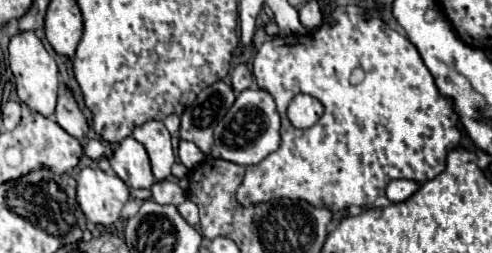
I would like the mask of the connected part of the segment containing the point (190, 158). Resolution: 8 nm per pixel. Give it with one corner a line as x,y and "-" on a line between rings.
183,139
179,141
178,156
189,170
196,169
197,165
205,160
200,149
197,149
197,145
193,145
191,141
183,141

